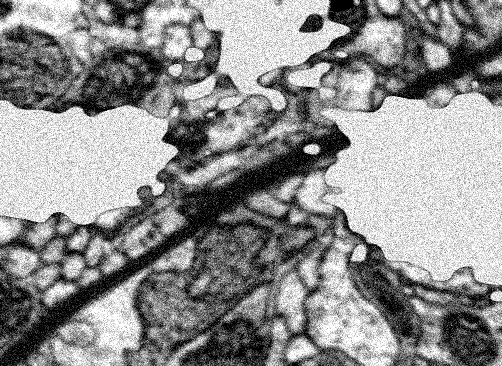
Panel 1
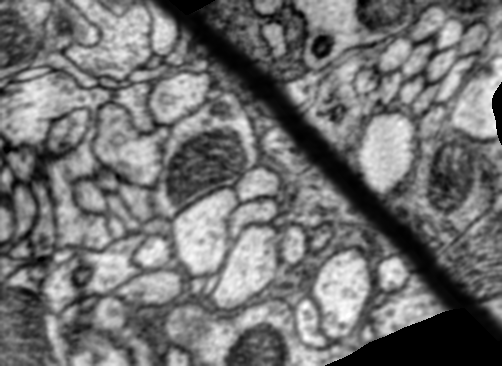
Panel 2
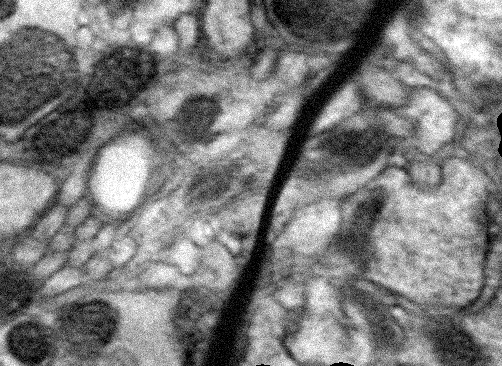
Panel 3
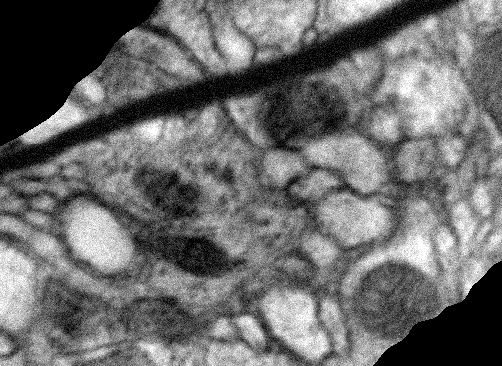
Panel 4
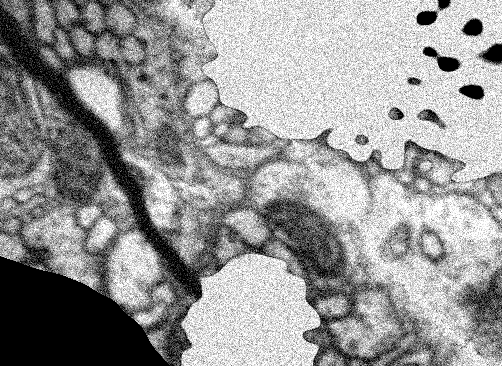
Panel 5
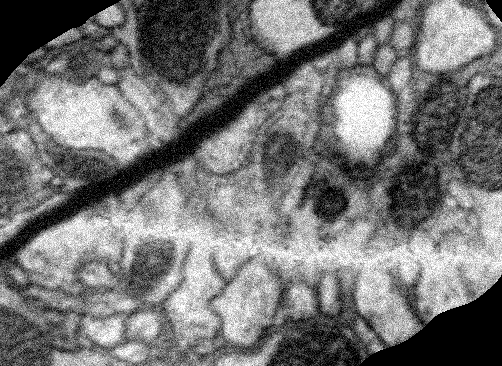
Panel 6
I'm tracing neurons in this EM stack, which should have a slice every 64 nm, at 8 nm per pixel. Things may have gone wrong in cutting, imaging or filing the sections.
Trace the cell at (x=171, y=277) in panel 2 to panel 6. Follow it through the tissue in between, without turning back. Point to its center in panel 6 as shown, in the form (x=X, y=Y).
(x=143, y=326)

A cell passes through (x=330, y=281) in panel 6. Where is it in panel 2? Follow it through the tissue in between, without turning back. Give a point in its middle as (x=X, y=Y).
(x=319, y=237)

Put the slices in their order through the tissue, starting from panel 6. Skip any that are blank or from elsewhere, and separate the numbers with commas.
6, 1, 3, 5, 4, 2

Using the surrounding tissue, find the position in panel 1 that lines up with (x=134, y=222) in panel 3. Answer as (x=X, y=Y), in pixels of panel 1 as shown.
(x=119, y=243)

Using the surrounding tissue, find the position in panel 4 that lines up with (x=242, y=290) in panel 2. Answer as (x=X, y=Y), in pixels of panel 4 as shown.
(x=364, y=229)

